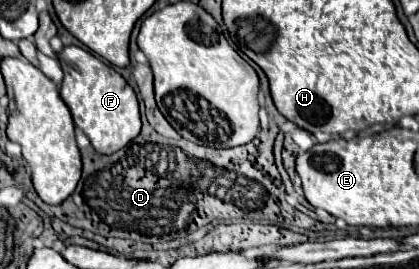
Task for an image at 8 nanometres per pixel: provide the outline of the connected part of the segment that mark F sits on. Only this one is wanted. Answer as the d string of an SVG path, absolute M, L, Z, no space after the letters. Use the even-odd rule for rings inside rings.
M69 45L57 55L61 69L65 73L61 83L61 99L67 103L75 128L89 137L91 145L97 153L111 155L123 149L129 141L133 141L141 131L139 103L135 91L127 85L127 81L105 61L95 57L83 47Z

